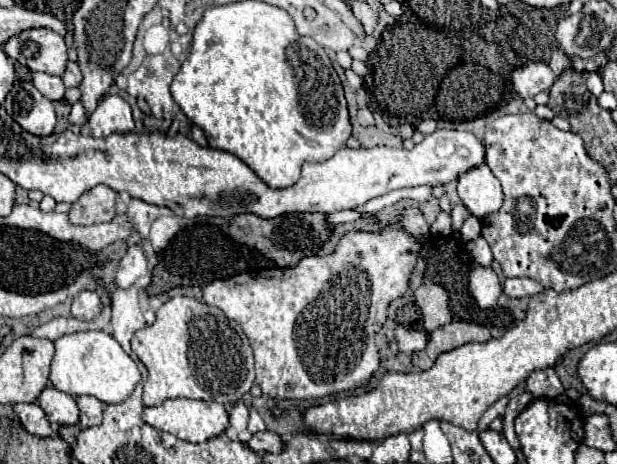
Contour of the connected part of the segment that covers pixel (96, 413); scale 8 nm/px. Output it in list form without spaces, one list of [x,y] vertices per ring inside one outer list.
[[[78,396],[76,404],[80,408],[80,426],[88,428],[88,426],[100,426],[102,424],[102,410],[104,404],[98,398],[92,396]]]

